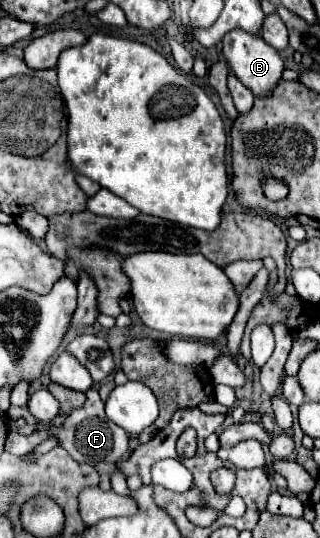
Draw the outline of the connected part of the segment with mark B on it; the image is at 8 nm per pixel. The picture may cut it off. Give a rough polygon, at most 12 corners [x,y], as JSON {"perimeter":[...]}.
{"perimeter":[[243,29],[223,37],[231,71],[253,95],[269,95],[283,59]]}

